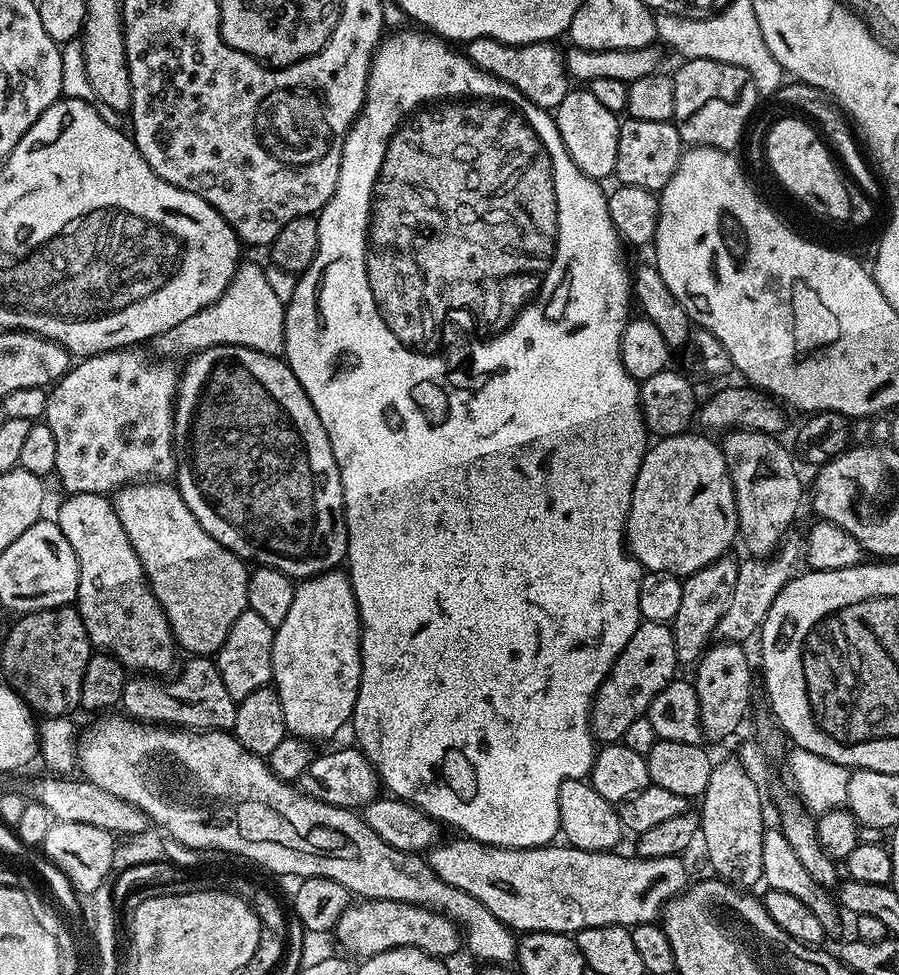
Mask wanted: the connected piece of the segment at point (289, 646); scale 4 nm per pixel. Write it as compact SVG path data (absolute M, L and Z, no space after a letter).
M333 570L304 578L296 584L290 614L272 638L272 684L282 702L282 714L291 735L301 740L328 740L352 718L360 685L360 615L347 571Z

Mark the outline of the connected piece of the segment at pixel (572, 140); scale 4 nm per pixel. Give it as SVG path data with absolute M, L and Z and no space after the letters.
M569 90L566 98L554 110L554 119L558 126L558 134L578 170L586 174L590 179L604 182L607 176L611 177L616 171L616 159L618 158L618 134L621 121L617 113L606 110L601 106L598 98L587 90Z

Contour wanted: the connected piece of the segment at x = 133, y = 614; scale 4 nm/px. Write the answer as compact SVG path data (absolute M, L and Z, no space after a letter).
M99 492L70 494L64 499L54 519L78 558L80 573L74 607L86 626L88 641L93 649L115 656L125 669L140 674L168 674L164 672L177 667L178 645L144 575L142 562L122 528L115 503Z

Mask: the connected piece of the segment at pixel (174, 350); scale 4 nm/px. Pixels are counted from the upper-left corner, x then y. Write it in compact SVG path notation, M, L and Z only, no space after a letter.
M241 263L236 269L230 286L210 306L198 310L186 322L178 322L161 336L157 336L154 347L164 358L176 358L179 352L195 354L203 348L214 346L246 346L267 356L283 357L284 354L284 310L286 304L276 293L268 276L256 264Z

